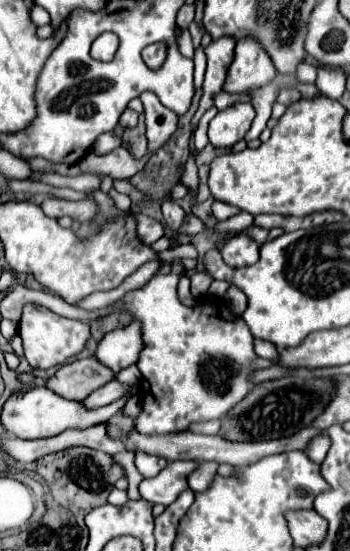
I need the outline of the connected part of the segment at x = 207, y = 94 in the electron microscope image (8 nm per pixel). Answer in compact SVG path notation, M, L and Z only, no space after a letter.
M227 36L221 40L213 40L205 48L205 56L207 56L207 72L203 82L203 96L199 102L199 110L193 116L193 122L197 122L209 108L213 108L213 96L223 92L227 68L231 66L231 60L235 56L235 40Z

